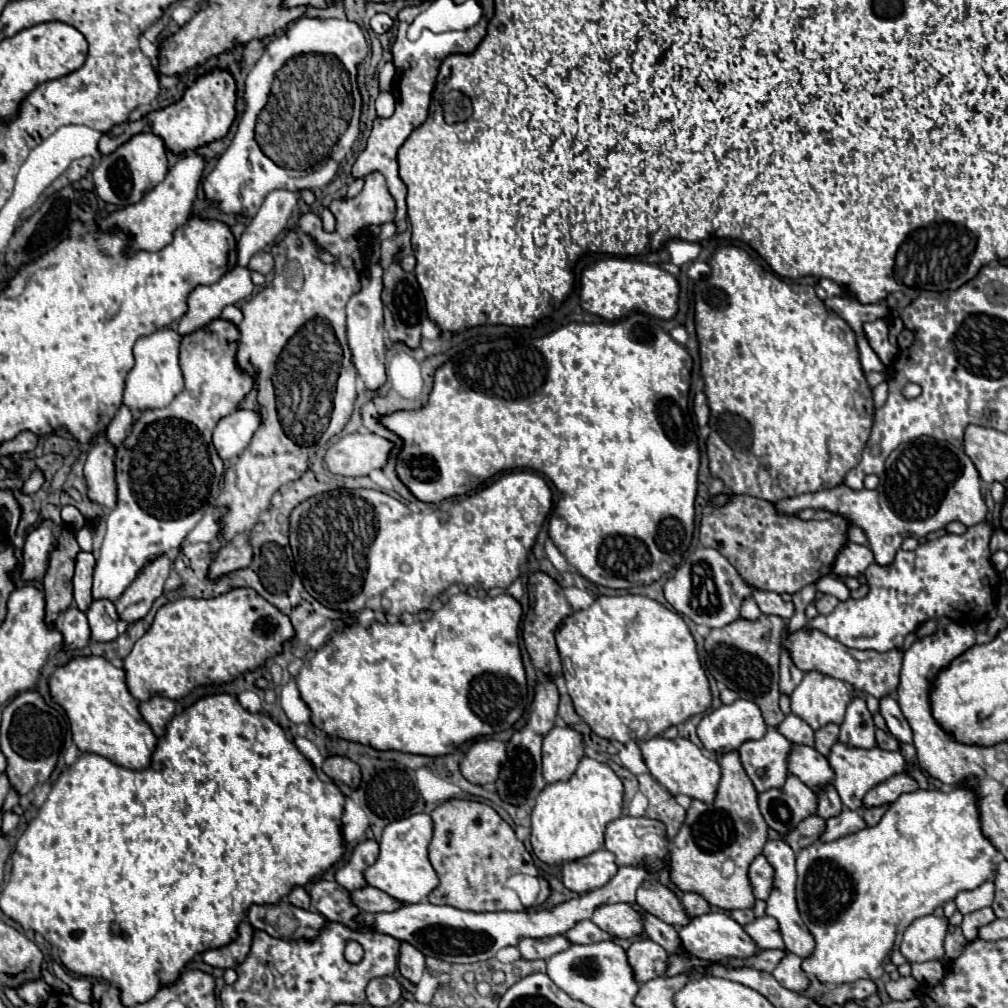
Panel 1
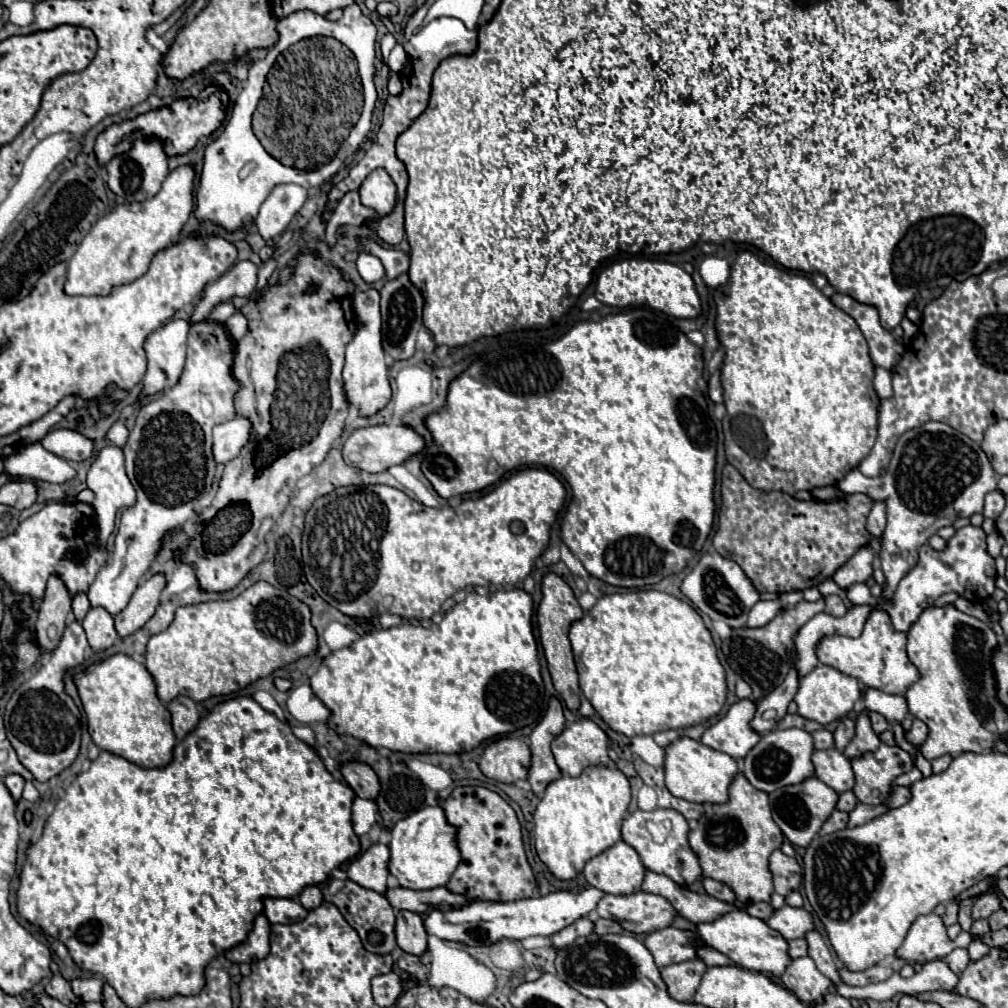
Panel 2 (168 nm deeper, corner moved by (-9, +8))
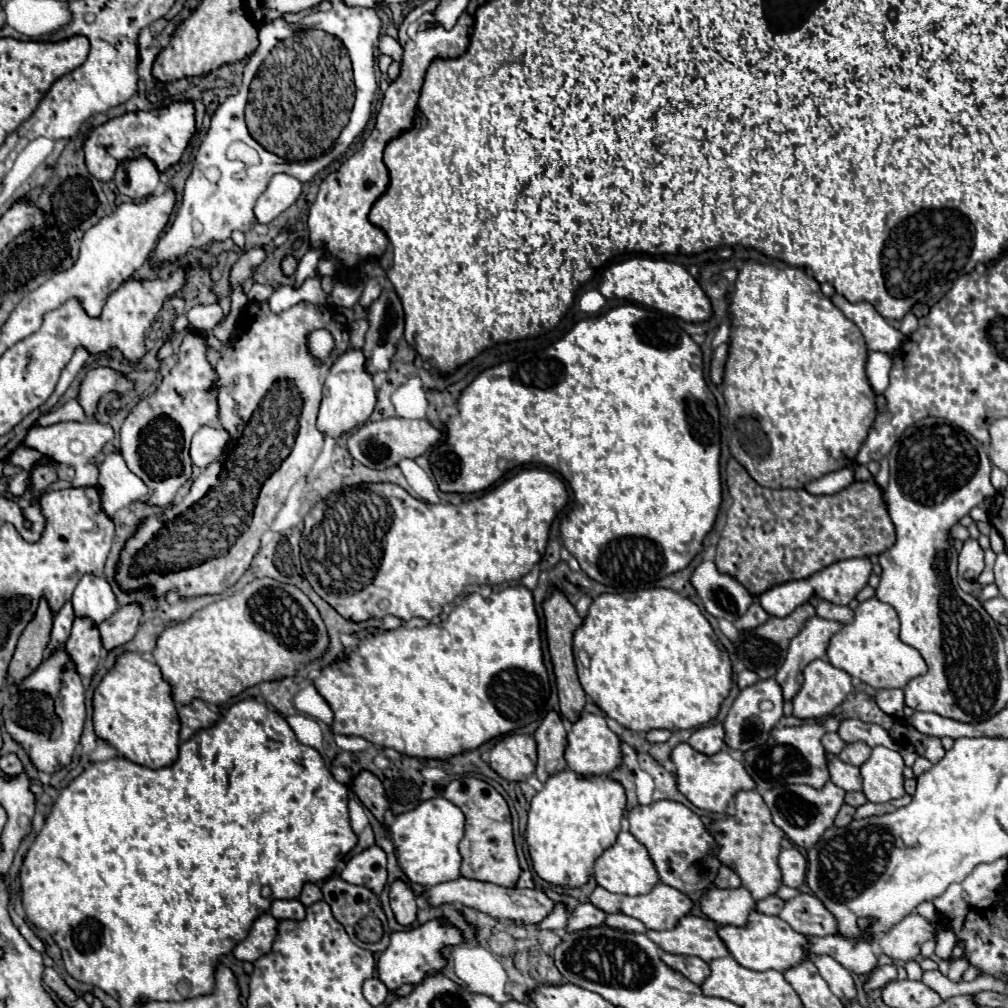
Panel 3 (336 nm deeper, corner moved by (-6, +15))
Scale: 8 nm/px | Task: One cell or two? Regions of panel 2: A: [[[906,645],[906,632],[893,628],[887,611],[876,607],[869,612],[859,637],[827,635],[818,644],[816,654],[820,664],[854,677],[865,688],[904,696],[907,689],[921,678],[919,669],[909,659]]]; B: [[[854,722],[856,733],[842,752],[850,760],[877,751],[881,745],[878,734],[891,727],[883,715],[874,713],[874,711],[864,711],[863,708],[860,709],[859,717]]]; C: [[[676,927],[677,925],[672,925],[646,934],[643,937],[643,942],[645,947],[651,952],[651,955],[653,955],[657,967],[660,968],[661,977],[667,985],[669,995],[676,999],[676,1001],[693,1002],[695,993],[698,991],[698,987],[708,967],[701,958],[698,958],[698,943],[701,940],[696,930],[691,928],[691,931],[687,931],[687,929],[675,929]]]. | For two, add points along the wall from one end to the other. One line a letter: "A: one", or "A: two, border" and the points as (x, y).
A: one
B: two, border (865, 711), (871, 728), (878, 733)
C: two, border (698, 958), (666, 964), (660, 968)

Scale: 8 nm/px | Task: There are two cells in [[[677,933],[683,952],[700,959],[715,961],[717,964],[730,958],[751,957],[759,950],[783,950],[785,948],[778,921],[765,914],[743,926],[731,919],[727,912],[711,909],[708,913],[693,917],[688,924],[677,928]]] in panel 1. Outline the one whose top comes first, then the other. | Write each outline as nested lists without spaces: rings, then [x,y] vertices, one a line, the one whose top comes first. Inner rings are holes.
[[[711,909],[704,915],[693,917],[688,924],[677,928],[677,933],[683,952],[700,959],[715,961],[717,964],[730,958],[751,957],[759,951],[758,946],[755,946],[754,941],[744,931],[743,925],[736,923],[723,910]]]
[[[764,914],[763,917],[754,918],[744,925],[743,929],[759,950],[783,950],[785,948],[778,921],[774,917]]]

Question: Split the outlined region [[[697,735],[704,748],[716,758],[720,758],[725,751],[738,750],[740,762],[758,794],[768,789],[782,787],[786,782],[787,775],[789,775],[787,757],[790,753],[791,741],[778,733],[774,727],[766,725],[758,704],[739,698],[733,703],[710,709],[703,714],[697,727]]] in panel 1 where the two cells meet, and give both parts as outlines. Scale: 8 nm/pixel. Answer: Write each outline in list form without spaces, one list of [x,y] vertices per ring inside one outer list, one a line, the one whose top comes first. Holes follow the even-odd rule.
[[[736,699],[733,703],[722,704],[718,708],[710,709],[702,716],[697,727],[697,735],[704,748],[709,750],[716,758],[725,751],[737,750],[747,740],[758,740],[765,736],[768,726],[762,717],[762,710],[758,704],[746,699]]]
[[[768,726],[765,736],[758,740],[747,740],[737,750],[740,762],[750,777],[756,791],[763,793],[768,789],[779,788],[789,775],[787,757],[791,741]]]

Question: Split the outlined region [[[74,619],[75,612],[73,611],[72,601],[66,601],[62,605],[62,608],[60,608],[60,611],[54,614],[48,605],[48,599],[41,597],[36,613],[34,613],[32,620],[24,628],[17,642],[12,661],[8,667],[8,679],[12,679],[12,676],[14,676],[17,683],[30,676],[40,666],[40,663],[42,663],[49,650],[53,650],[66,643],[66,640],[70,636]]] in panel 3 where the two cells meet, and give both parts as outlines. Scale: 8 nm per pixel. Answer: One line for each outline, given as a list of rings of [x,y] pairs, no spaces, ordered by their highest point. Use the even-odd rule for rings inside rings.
[[[41,597],[36,613],[24,628],[17,642],[8,667],[8,679],[14,676],[17,683],[30,676],[40,666],[49,652],[54,616],[55,614],[48,605],[48,599]]]
[[[66,601],[59,612],[56,612],[53,620],[52,633],[49,641],[49,650],[60,647],[66,643],[71,633],[75,619],[72,601]]]

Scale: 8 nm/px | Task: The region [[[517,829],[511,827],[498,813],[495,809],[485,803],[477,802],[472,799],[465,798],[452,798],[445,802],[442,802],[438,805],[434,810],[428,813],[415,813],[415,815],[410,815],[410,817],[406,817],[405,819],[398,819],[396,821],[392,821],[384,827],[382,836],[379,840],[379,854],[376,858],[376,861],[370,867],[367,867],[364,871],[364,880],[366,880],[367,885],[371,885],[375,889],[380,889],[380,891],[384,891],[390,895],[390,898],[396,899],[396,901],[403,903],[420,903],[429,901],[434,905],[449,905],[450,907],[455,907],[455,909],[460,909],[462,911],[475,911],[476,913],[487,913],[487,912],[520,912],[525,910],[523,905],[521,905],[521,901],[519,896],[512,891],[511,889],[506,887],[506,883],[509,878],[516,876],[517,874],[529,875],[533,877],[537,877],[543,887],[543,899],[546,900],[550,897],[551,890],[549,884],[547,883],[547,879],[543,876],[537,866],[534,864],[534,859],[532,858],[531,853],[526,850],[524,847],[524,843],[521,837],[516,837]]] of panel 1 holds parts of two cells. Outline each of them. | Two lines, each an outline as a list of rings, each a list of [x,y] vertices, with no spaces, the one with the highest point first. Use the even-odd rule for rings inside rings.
[[[452,798],[442,802],[430,812],[433,822],[432,840],[428,846],[429,860],[436,871],[439,882],[437,887],[430,892],[427,901],[434,905],[449,905],[462,911],[487,912],[520,912],[525,910],[519,896],[506,887],[509,878],[517,874],[537,877],[543,887],[543,899],[550,897],[551,890],[547,879],[543,876],[531,853],[526,850],[521,837],[516,837],[517,829],[511,827],[495,809],[485,803],[472,799]]]
[[[424,812],[415,813],[386,825],[379,840],[378,857],[373,865],[364,871],[364,880],[367,885],[384,891],[400,904],[427,901],[430,892],[439,882],[437,873],[429,860],[428,846],[432,840],[432,834],[432,818],[430,814]]]

